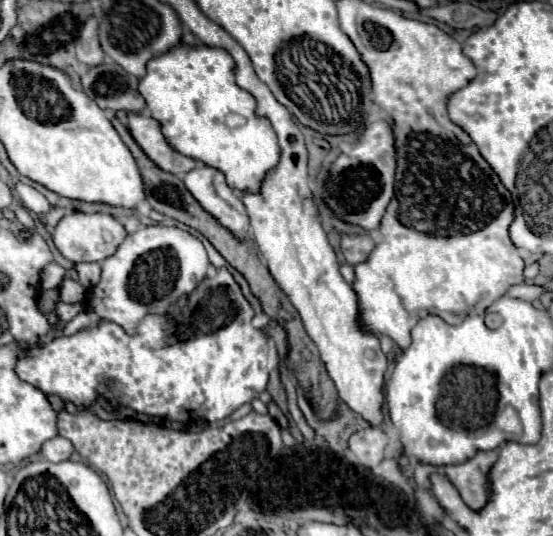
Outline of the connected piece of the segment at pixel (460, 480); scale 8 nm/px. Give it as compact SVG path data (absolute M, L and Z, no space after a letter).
M478 452L472 460L458 466L450 466L448 472L442 472L454 484L464 504L474 512L482 510L486 506L486 500L490 498L488 474L496 458L498 456L494 452Z

